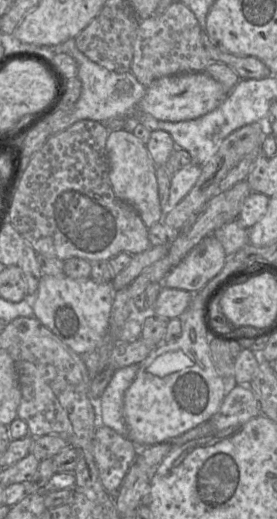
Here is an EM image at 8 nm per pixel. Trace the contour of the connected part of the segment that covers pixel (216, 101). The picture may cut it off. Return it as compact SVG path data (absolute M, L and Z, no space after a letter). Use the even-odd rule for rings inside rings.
M186 72L156 79L147 87L138 104L141 112L156 119L178 122L201 117L216 109L226 98L226 91L220 83L205 72Z

